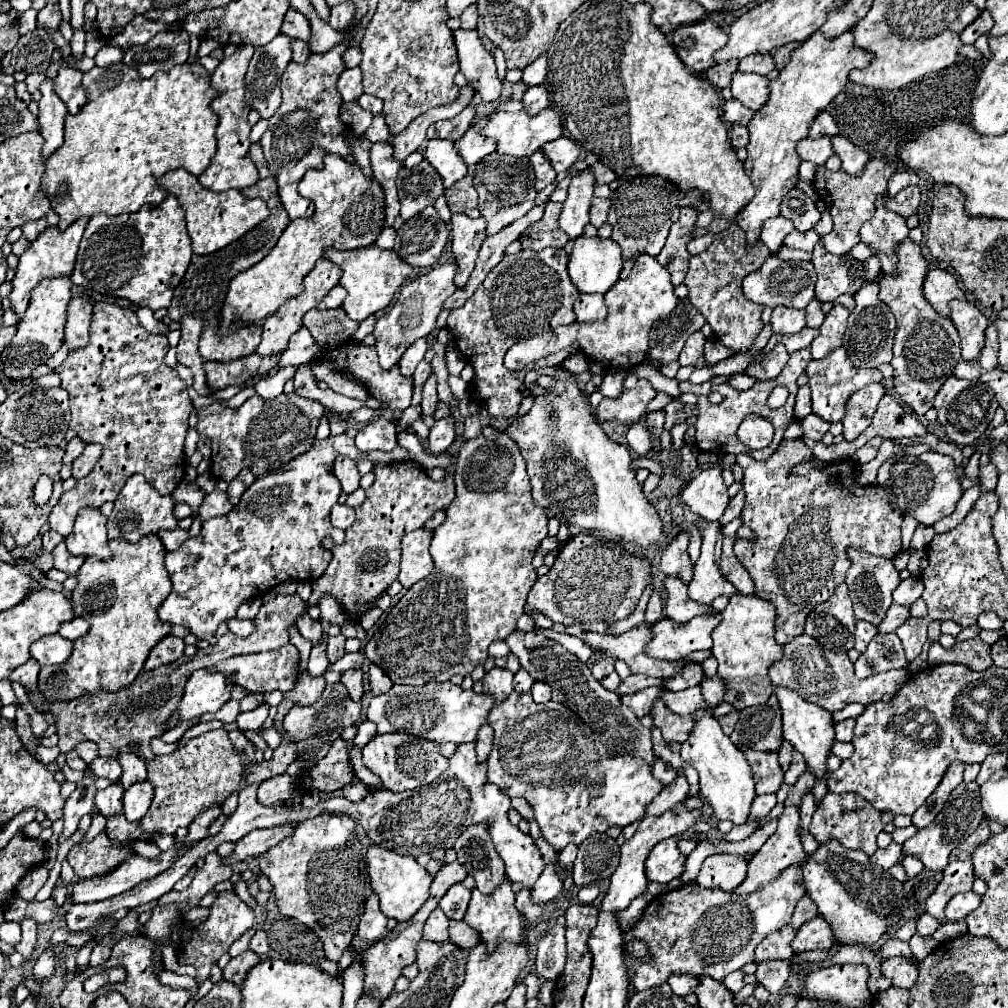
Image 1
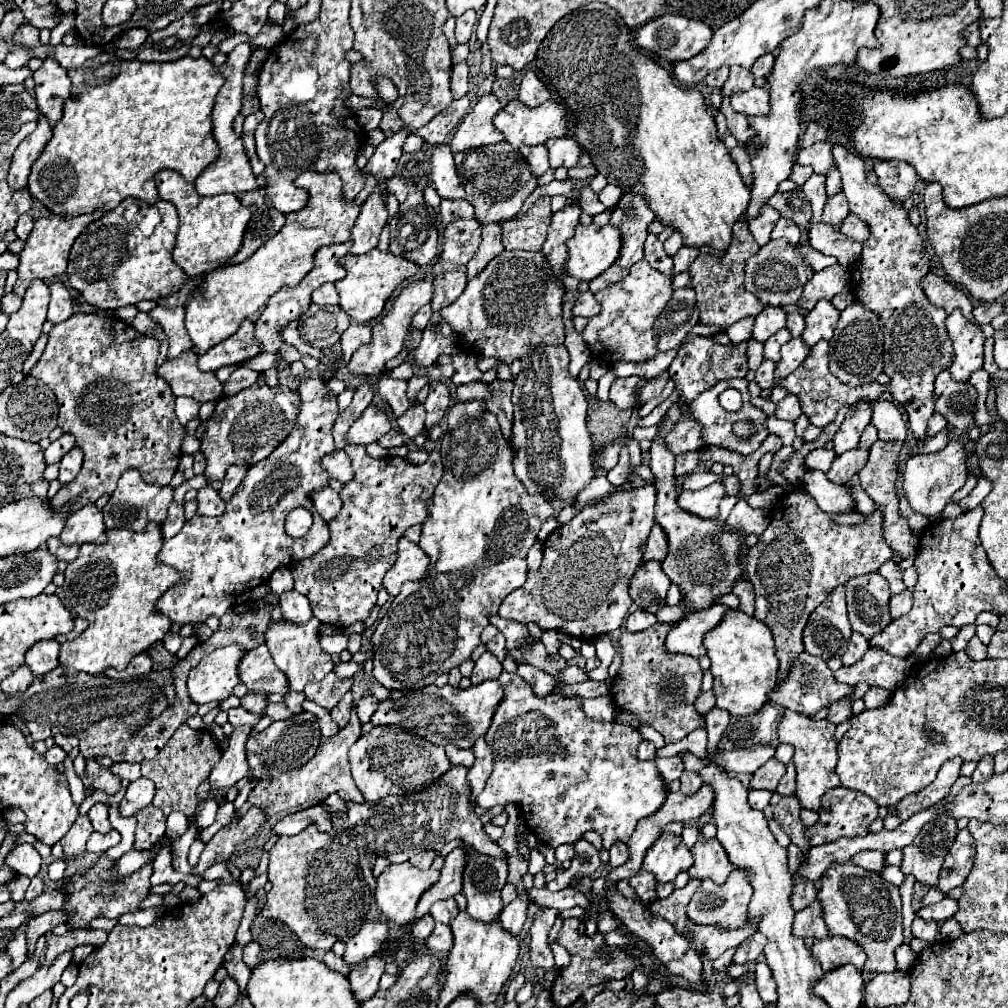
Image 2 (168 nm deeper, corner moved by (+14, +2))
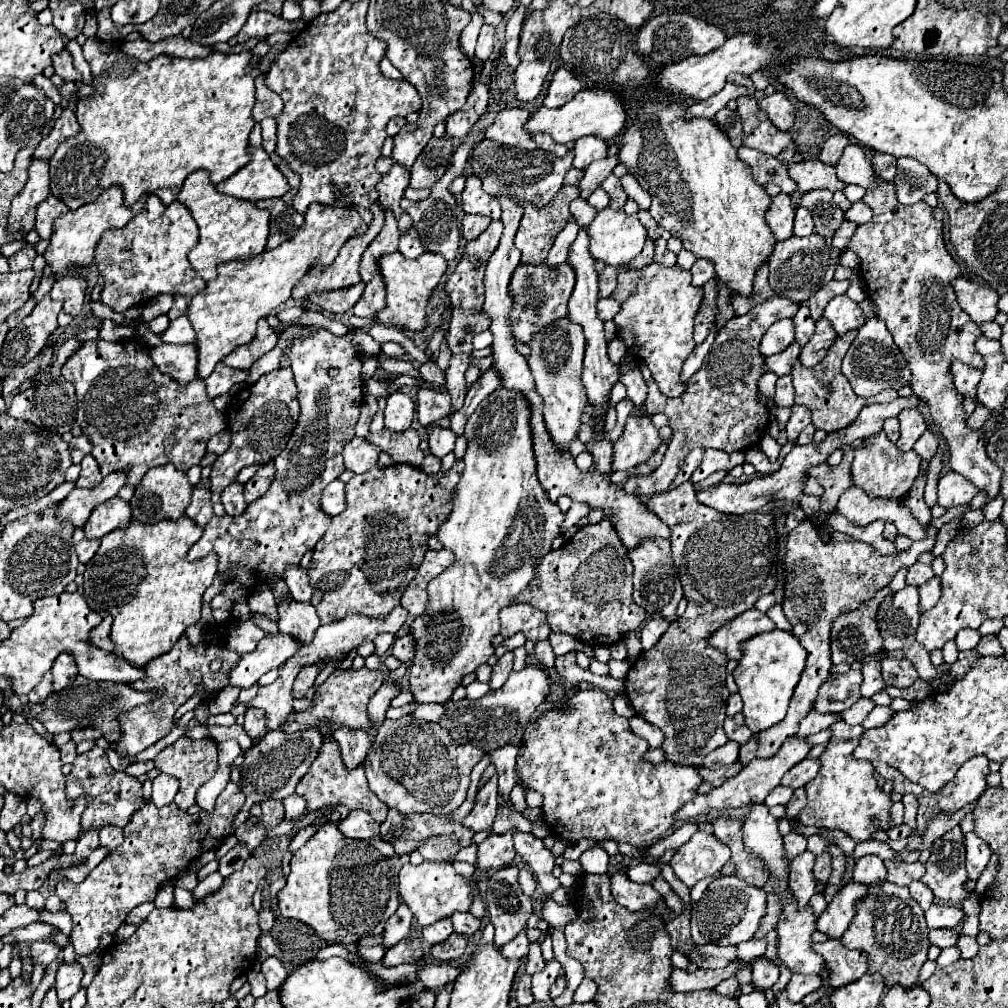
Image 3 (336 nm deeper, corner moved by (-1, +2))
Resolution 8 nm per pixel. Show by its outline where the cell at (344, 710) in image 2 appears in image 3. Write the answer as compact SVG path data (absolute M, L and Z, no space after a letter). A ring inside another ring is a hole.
M335 726L333 730L333 738L339 744L341 756L343 756L343 764L345 768L357 768L365 764L367 758L367 750L369 750L369 738L363 730L349 730L345 726Z

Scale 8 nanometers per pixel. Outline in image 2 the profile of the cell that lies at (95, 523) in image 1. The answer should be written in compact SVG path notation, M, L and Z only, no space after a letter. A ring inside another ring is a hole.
M94 504L82 506L78 512L70 514L70 518L64 524L64 530L60 534L62 544L104 544L106 528L102 522L102 510L98 510Z

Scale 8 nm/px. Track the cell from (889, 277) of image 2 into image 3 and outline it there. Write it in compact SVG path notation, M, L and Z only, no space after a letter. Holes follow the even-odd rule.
M883 180L883 184L879 184L879 188L867 190L863 202L873 210L873 218L867 224L857 226L851 242L847 244L847 250L855 252L859 256L859 260L861 260L859 272L861 272L861 278L863 278L867 290L869 290L869 298L877 306L877 316L887 324L895 344L907 356L909 368L913 372L911 374L911 388L929 406L933 422L941 428L941 434L947 440L947 446L951 452L949 466L957 474L971 480L979 490L983 490L987 494L987 502L991 502L999 496L1001 468L987 456L983 432L967 426L967 416L963 410L963 396L955 390L953 376L951 376L951 364L955 360L965 362L973 368L985 366L983 356L975 348L975 340L981 336L981 330L963 312L963 308L959 306L959 302L955 298L951 282L955 278L961 278L961 266L951 258L951 254L945 248L943 222L933 218L933 208L925 202L919 202L913 206L899 204L893 186L895 186L893 182Z

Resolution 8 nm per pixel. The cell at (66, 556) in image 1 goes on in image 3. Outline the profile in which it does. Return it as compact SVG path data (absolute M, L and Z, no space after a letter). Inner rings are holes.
M75 528L73 542L75 542L75 550L77 550L77 554L79 554L79 560L81 560L83 564L87 564L87 562L95 556L95 552L97 552L97 548L99 548L99 540L89 540L89 538L85 536L83 528Z

